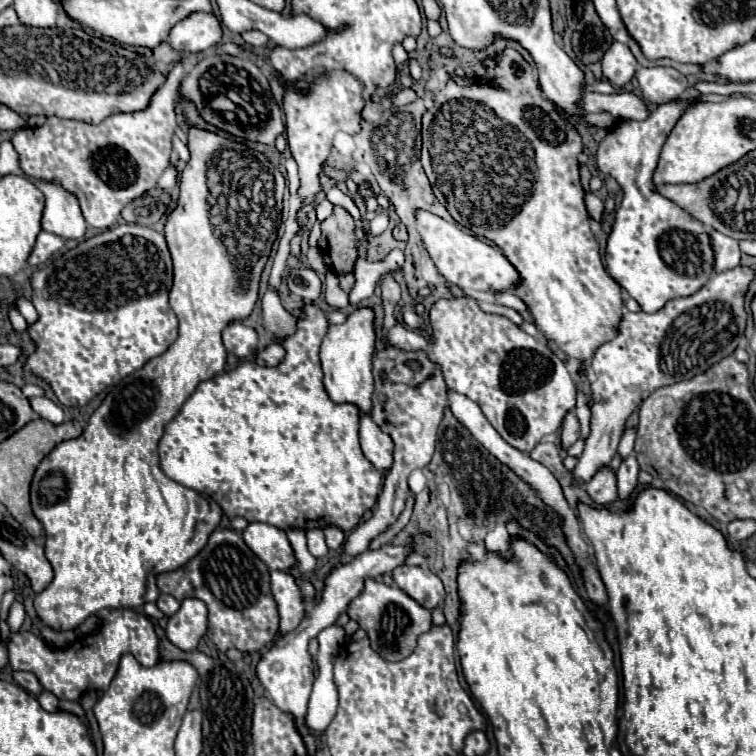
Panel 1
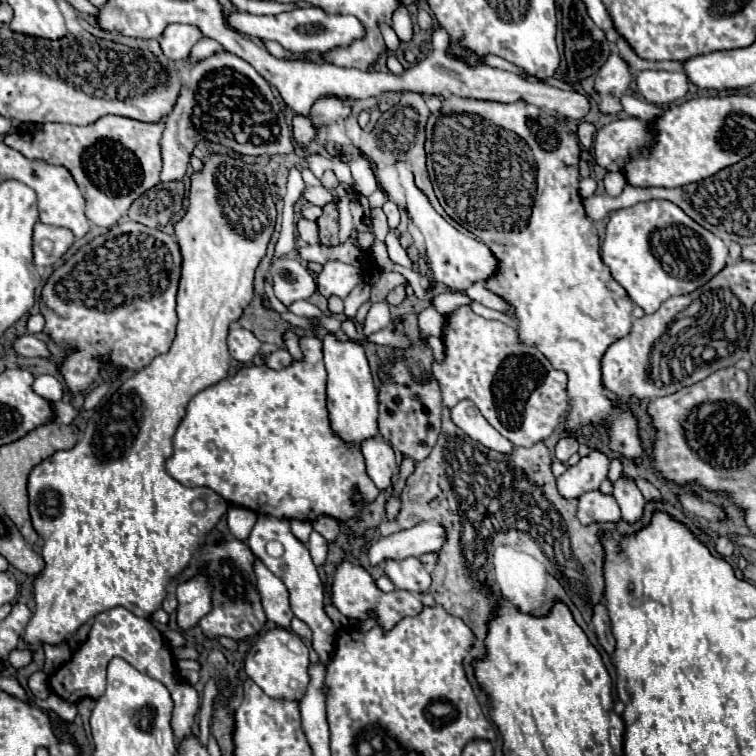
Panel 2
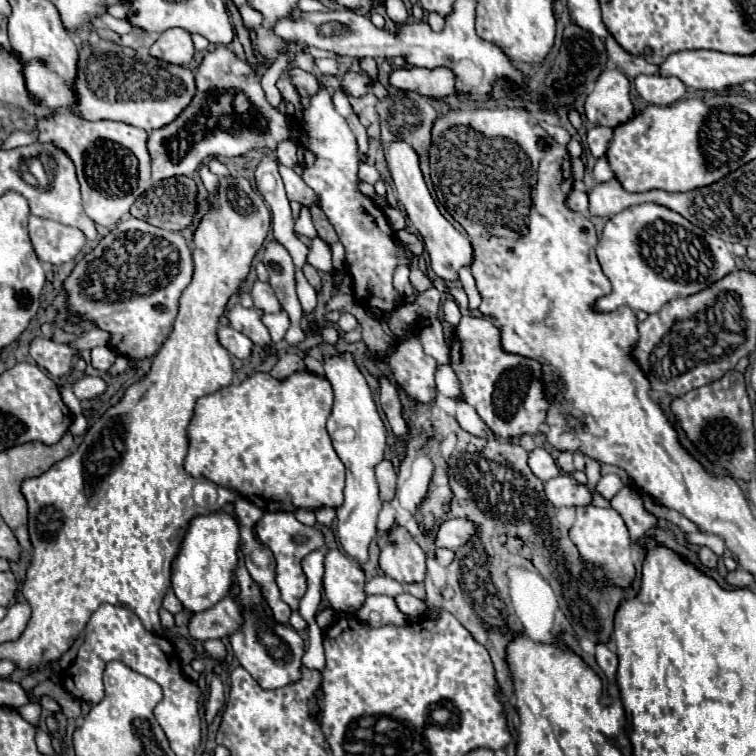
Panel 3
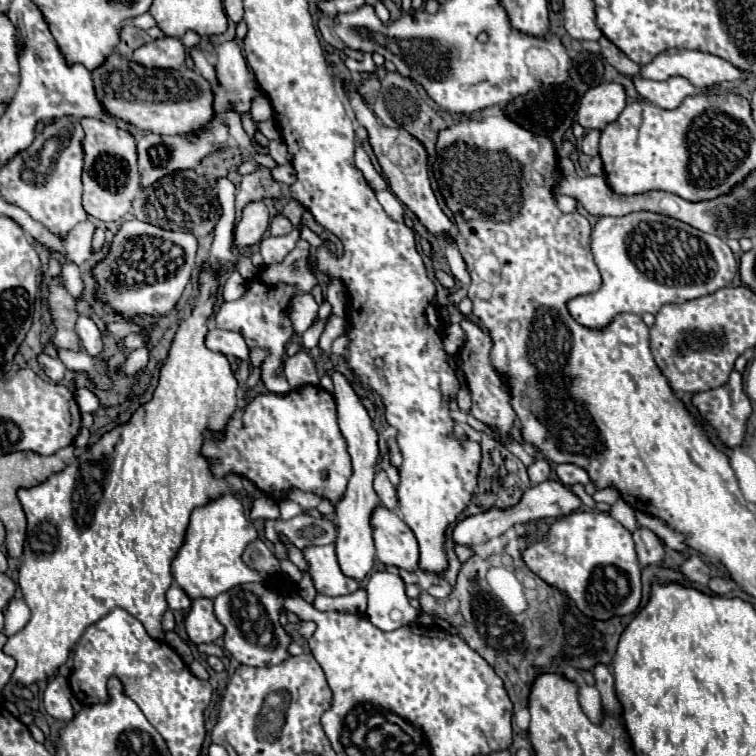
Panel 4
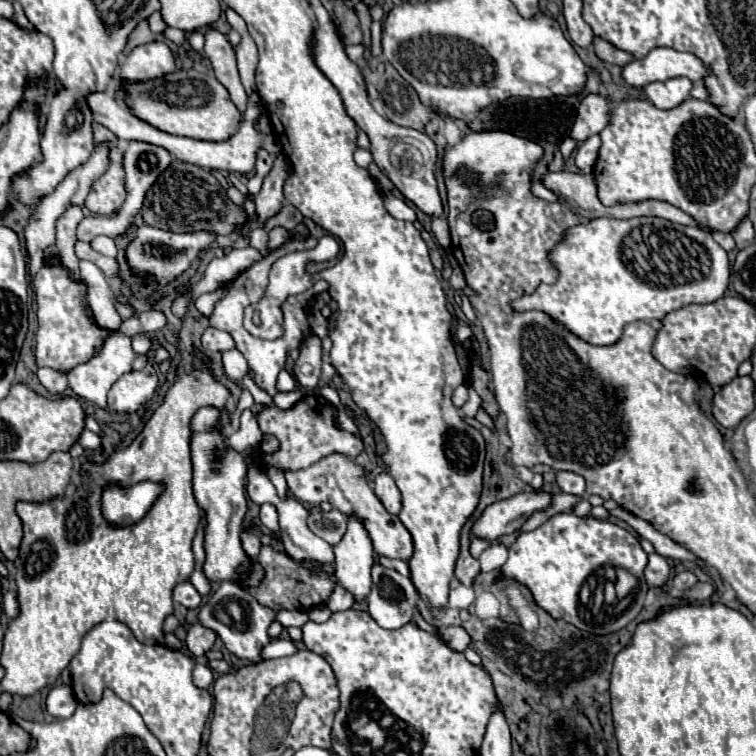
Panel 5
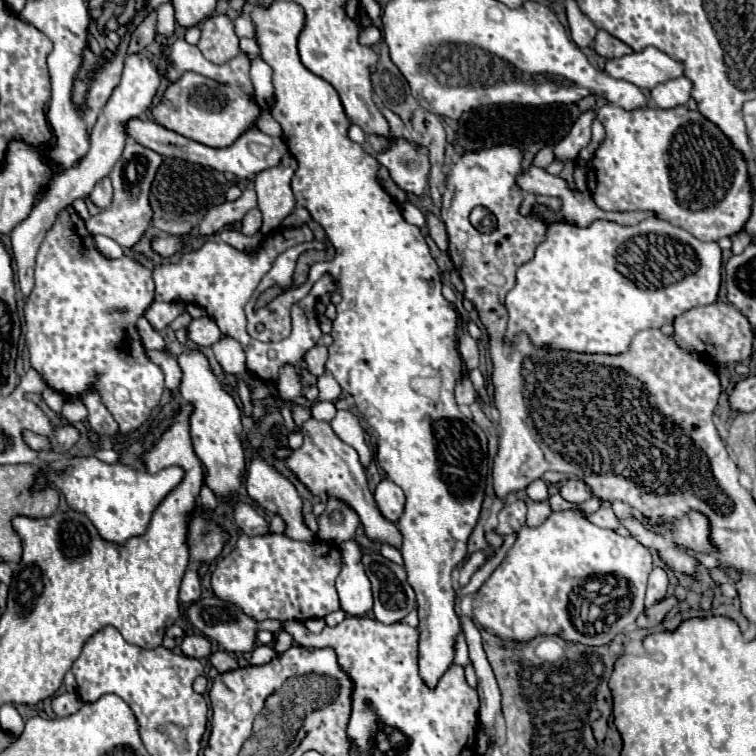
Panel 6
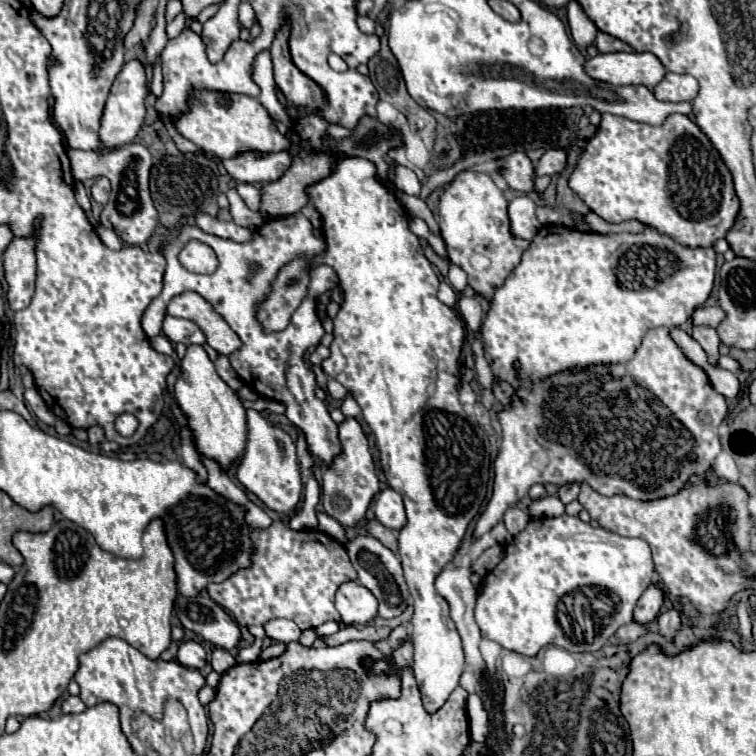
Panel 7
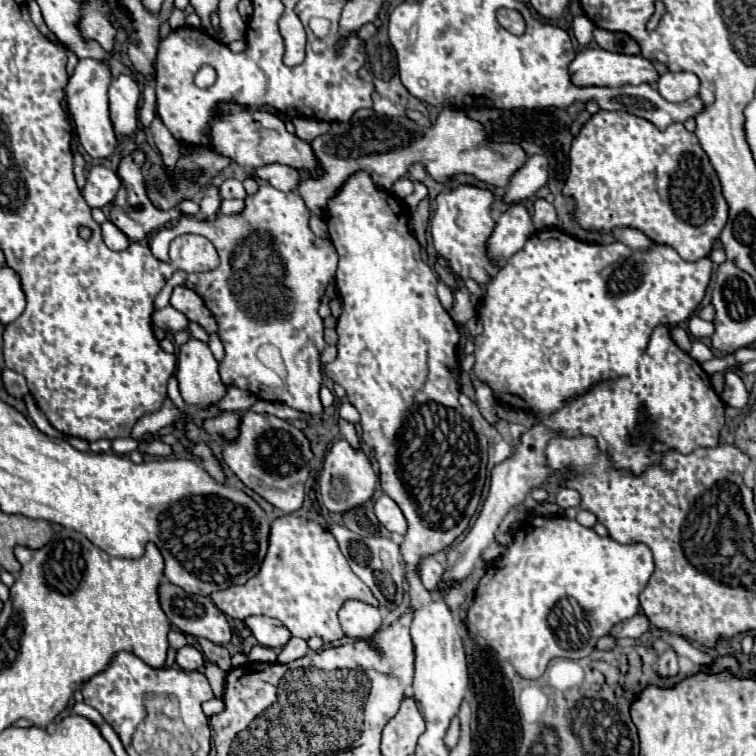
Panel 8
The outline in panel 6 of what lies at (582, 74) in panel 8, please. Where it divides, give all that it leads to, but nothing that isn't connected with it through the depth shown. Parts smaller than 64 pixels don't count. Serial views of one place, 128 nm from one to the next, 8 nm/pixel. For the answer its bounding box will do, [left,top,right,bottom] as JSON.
[604,46,682,90]

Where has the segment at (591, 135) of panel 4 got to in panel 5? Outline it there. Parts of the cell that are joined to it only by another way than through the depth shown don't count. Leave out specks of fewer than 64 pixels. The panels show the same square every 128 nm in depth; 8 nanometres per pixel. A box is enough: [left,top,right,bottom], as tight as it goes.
[576,136,600,174]

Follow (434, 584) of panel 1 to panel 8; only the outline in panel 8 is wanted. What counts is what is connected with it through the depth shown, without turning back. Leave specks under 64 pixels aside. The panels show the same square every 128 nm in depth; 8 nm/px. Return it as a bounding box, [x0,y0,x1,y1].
[150,184,338,414]

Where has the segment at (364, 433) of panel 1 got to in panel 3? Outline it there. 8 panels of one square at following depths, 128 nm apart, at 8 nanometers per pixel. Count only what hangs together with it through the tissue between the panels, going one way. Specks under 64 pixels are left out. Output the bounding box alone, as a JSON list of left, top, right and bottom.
[376,460,396,502]

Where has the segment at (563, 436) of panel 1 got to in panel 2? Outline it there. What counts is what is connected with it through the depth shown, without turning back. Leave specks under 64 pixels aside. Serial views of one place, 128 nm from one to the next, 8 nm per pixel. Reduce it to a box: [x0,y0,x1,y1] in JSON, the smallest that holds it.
[556,436,578,462]

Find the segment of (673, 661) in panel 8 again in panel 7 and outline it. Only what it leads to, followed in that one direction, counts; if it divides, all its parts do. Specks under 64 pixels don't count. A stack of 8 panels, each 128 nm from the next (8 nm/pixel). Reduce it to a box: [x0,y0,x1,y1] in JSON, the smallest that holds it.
[658,606,680,642]

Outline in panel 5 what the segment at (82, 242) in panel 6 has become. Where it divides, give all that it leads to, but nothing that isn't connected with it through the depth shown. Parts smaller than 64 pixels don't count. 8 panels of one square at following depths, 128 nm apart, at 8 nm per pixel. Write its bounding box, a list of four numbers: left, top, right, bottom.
[32,262,158,414]

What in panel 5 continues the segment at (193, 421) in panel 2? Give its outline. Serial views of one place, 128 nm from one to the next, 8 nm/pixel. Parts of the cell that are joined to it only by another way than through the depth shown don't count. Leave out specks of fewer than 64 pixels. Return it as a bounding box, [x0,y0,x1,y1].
[256,396,364,470]

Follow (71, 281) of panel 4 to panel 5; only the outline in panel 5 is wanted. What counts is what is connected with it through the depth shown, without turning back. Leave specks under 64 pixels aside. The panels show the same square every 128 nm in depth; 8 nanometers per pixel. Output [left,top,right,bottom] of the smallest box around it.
[56,206,84,278]

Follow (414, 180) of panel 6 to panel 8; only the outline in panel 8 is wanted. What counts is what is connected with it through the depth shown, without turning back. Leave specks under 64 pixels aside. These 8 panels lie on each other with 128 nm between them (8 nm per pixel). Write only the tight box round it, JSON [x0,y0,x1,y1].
[392,178,414,200]

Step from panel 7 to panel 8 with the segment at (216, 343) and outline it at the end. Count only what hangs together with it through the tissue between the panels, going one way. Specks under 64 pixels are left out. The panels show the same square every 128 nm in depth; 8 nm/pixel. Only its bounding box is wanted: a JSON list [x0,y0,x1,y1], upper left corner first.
[170,286,218,332]

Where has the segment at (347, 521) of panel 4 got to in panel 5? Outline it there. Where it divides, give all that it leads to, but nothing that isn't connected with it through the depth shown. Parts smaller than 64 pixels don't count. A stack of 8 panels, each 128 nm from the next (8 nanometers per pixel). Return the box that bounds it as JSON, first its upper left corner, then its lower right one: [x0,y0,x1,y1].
[334,516,374,602]

